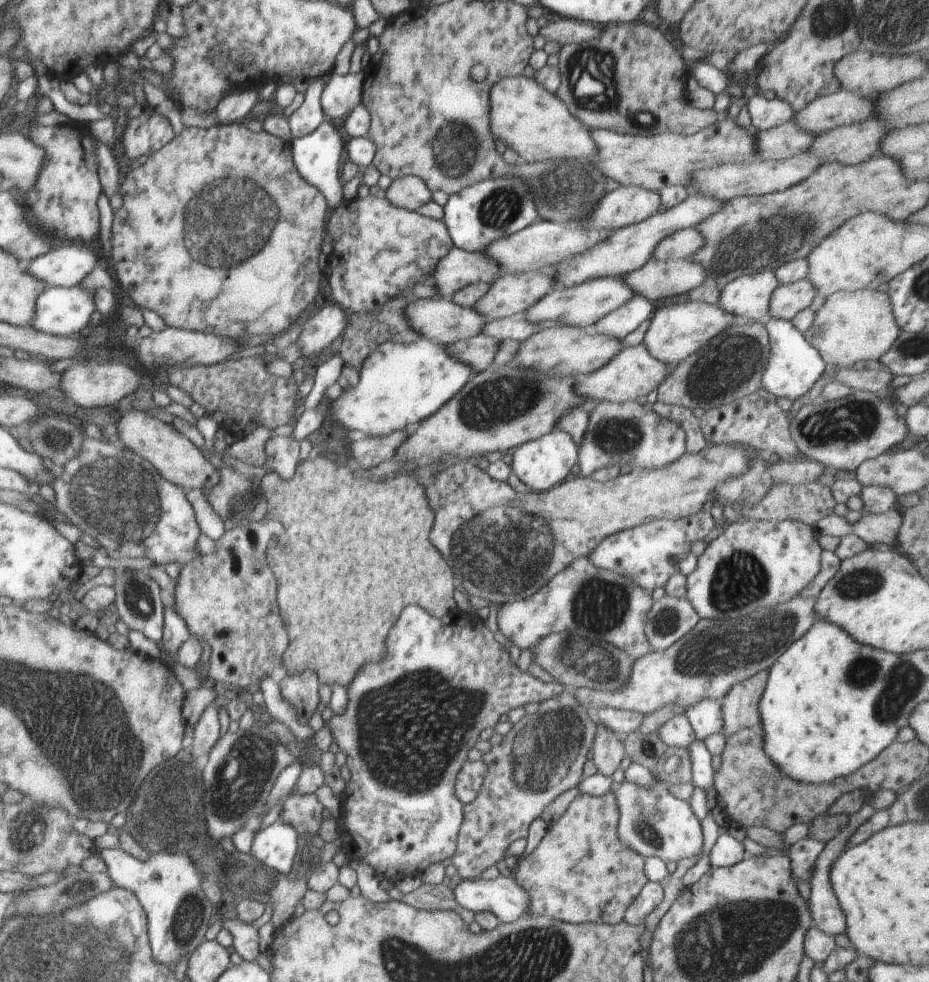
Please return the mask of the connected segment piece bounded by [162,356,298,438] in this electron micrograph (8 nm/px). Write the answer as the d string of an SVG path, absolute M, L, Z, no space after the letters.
M258 356L244 357L239 361L222 362L193 367L162 367L168 372L170 384L182 388L195 402L208 398L207 416L216 421L219 428L241 438L260 426L271 431L292 420L297 388L293 378L278 377L268 373L267 364Z

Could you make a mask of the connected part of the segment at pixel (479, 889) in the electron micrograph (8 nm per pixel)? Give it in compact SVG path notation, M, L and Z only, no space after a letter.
M500 875L496 879L466 879L454 890L459 908L475 913L488 911L504 924L513 923L529 910L529 894L512 876Z

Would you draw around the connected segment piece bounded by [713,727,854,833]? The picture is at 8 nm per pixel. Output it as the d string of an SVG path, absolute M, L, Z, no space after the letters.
M752 728L752 729L744 729L739 730L736 734L727 736L725 738L725 747L721 754L721 764L720 768L715 772L715 783L713 784L713 788L715 788L717 792L717 806L727 815L727 818L730 820L728 822L729 825L735 825L737 828L748 829L749 827L766 827L768 829L774 830L777 833L784 833L792 824L802 824L807 823L810 824L816 818L816 816L820 816L820 814L825 815L829 806L832 805L832 802L836 802L836 798L840 798L844 792L850 792L850 790L854 790L854 788L840 788L842 784L836 784L836 786L816 786L816 784L800 782L794 779L789 779L784 773L779 772L779 768L776 763L773 763L773 760L769 758L764 750L764 739L763 739L763 730L762 728Z

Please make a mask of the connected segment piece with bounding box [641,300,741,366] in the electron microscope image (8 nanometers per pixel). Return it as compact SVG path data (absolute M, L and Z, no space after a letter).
M686 301L660 307L651 316L650 326L641 342L656 360L668 366L680 364L686 357L693 355L703 344L714 338L723 328L738 320L738 316L727 313L718 306L703 301Z

